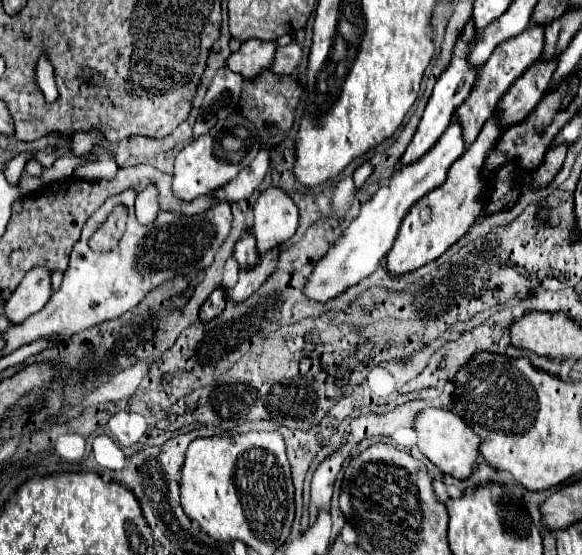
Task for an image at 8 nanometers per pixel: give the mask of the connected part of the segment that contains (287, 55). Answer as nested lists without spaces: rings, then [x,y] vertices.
[[[295,41],[285,47],[277,47],[277,55],[275,55],[275,61],[271,63],[271,71],[279,73],[279,75],[293,73],[293,69],[301,61],[301,55],[303,55],[303,47]]]

